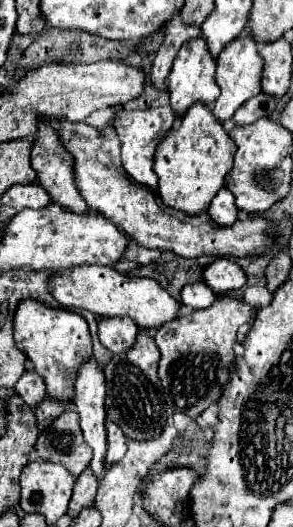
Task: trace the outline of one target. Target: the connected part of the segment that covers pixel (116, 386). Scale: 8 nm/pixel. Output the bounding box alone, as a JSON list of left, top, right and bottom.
[103,332,167,466]

